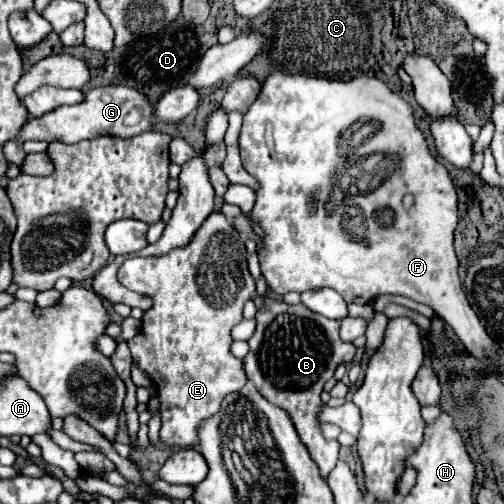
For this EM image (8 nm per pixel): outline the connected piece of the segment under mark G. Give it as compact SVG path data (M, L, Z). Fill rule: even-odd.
M128 86L92 88L84 94L84 102L80 102L76 106L56 108L40 118L30 116L28 124L24 124L24 128L20 130L20 136L16 136L16 140L8 140L8 144L4 144L4 148L2 148L2 152L10 162L14 162L20 168L27 155L23 150L23 144L26 140L46 140L46 142L58 140L58 142L74 144L84 138L98 138L104 134L130 138L140 132L152 130L152 120L154 120L152 118L152 104L136 88L128 88Z

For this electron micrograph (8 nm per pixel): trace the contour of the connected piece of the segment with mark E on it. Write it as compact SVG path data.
M212 212L184 248L176 248L160 258L128 258L118 270L118 280L130 290L150 296L154 302L142 316L142 332L128 340L128 346L140 369L148 372L154 380L162 404L160 440L168 446L196 446L196 426L200 420L216 414L222 398L246 384L240 360L230 354L230 330L242 320L242 306L252 300L256 292L256 282L246 264L244 242L222 214Z

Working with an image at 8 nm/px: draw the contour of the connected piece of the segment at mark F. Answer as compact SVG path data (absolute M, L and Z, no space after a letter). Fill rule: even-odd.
M274 72L266 78L260 96L256 98L256 104L250 106L250 110L244 114L242 122L242 132L240 132L240 154L242 154L242 166L244 170L256 178L260 188L256 190L256 204L250 212L250 220L256 222L262 230L264 236L262 246L258 246L258 258L260 258L260 268L262 276L270 288L270 292L284 296L288 292L306 292L306 290L320 290L320 288L334 288L336 292L342 294L346 302L354 304L368 304L380 294L400 294L406 296L414 302L430 306L460 338L460 342L466 346L466 350L478 358L490 358L494 360L498 356L496 348L492 346L492 338L488 336L486 328L482 326L480 318L472 310L472 306L466 300L466 292L462 286L462 280L458 276L458 258L454 252L454 230L458 222L456 206L456 190L452 186L452 180L448 176L448 170L434 160L434 156L428 152L424 134L416 128L412 108L398 96L394 94L382 80L378 78L368 78L368 76L358 76L350 82L332 82L324 78L308 78L302 74L284 74L284 72ZM374 154L374 170L366 168L368 158Z

